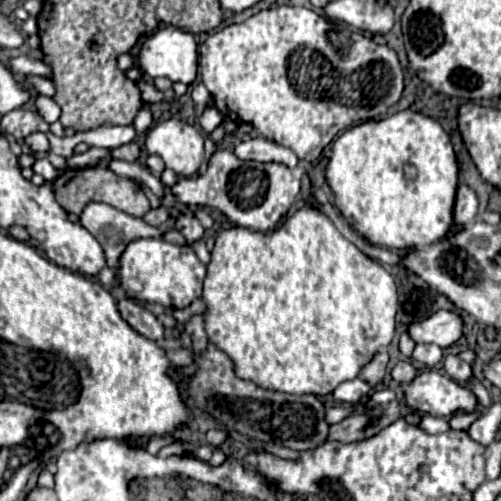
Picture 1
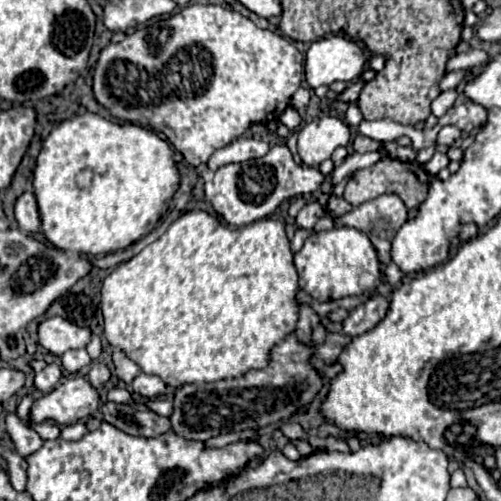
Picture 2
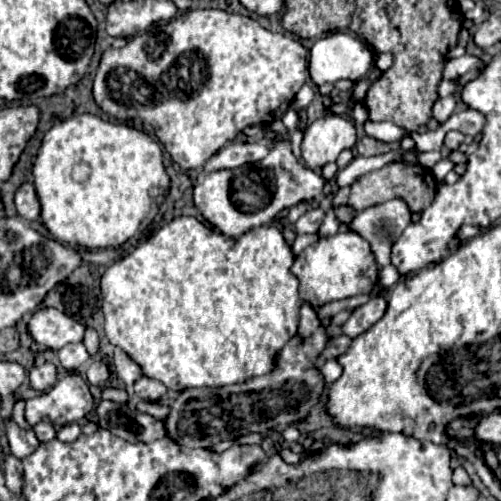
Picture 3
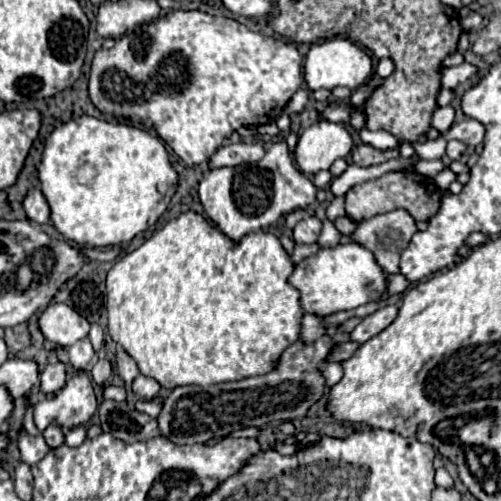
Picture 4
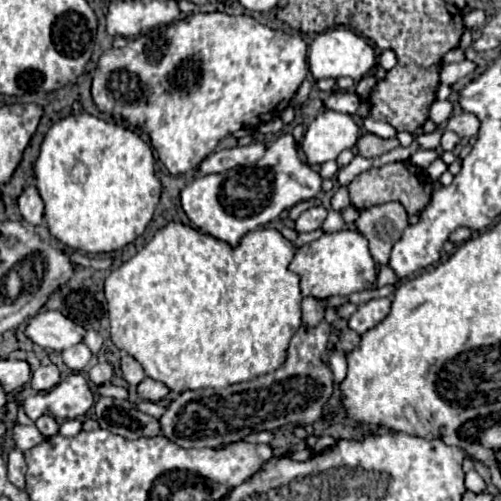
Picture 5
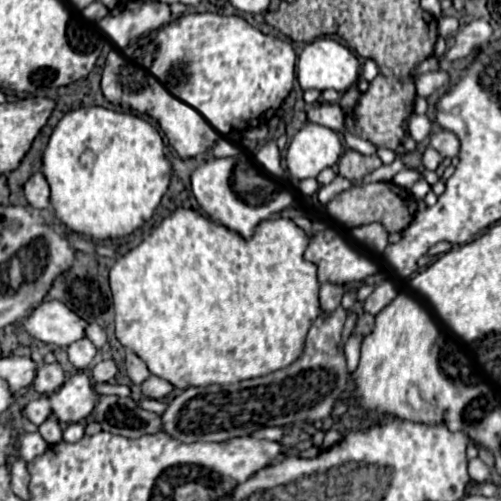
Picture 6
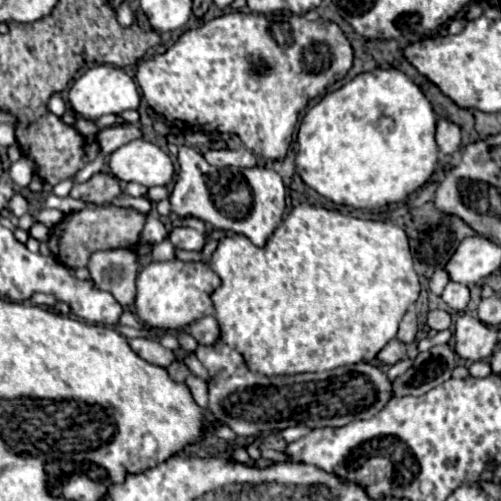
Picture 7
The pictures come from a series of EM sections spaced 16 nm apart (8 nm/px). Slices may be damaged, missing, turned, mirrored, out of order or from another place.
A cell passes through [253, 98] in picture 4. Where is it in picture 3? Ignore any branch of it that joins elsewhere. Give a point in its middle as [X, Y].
[199, 82]

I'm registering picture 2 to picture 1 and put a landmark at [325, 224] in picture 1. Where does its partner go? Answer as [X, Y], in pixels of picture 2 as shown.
[176, 227]

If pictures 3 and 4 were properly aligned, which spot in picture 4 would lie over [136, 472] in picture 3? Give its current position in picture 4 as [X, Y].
[135, 472]

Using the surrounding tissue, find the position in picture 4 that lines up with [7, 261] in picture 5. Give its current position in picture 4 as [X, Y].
[16, 256]

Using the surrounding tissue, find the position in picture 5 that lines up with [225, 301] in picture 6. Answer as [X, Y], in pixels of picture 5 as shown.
[214, 306]

